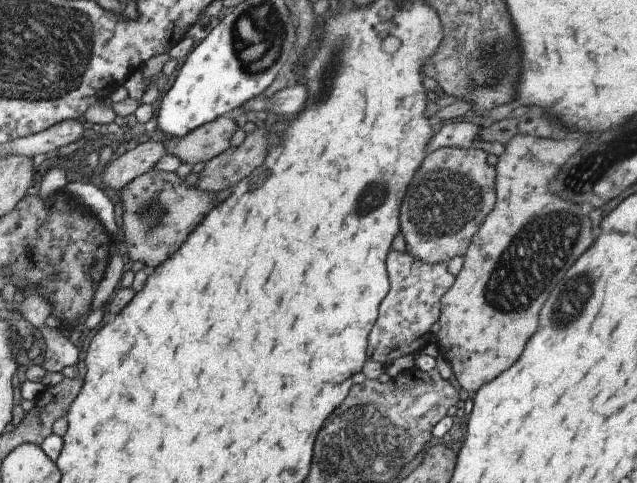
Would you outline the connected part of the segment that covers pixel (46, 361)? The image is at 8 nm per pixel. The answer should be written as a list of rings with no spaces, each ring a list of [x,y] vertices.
[[[48,326],[40,330],[46,347],[42,367],[46,371],[59,373],[63,367],[74,365],[78,362],[79,343],[78,339],[68,339],[58,328]]]

